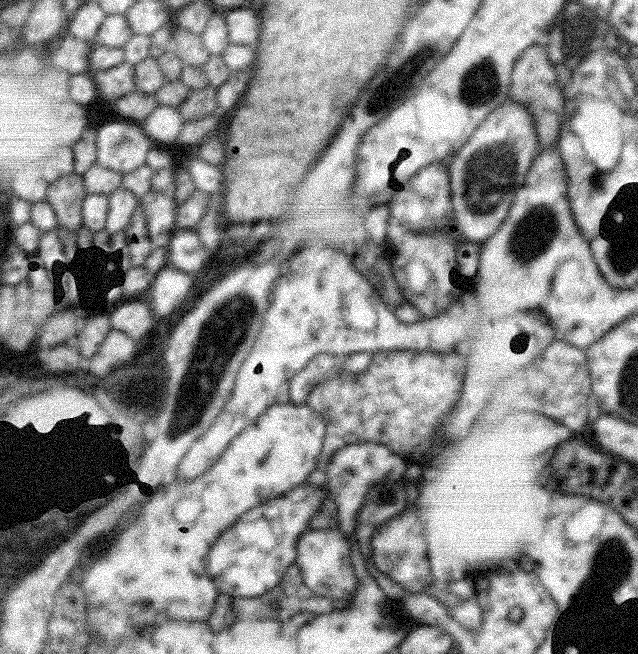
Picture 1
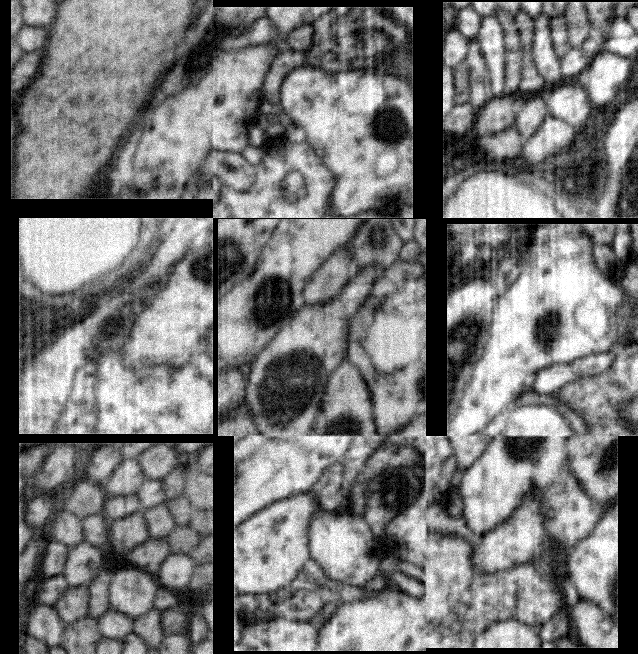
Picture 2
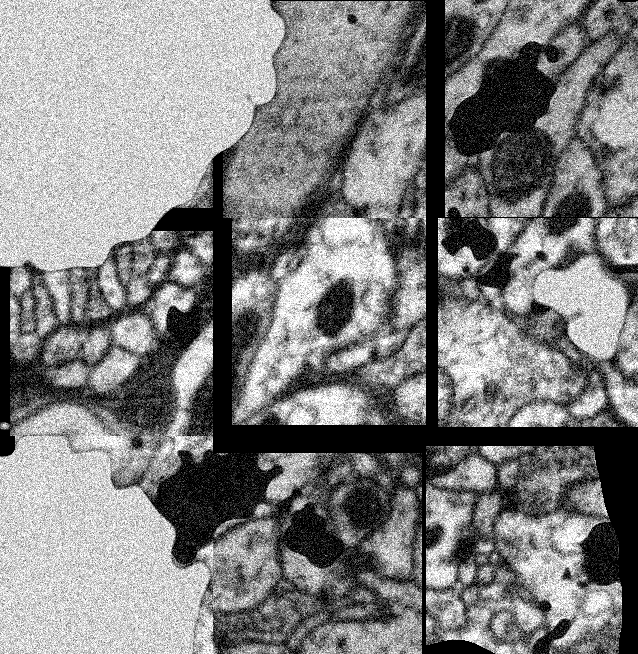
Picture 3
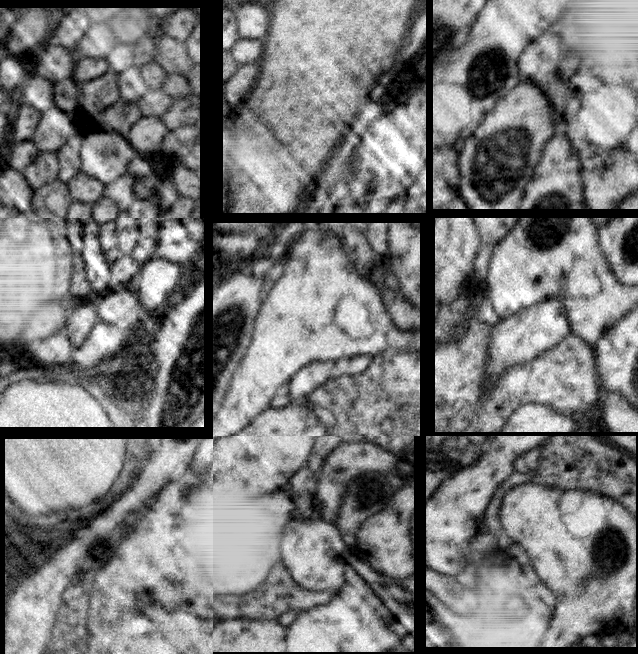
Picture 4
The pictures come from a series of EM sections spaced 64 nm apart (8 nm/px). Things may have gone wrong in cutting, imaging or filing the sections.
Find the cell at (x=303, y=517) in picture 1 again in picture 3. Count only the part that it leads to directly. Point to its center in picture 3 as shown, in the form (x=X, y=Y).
(x=235, y=574)

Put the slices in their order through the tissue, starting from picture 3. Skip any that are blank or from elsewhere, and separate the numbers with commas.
3, 2, 4, 1

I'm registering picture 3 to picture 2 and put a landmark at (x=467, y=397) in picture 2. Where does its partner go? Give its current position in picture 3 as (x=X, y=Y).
(x=252, y=380)

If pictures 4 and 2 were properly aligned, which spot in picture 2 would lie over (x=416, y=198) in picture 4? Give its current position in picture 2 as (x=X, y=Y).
(x=203, y=185)

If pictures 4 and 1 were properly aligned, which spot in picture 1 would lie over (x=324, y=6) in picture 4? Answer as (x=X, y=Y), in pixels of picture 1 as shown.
(x=314, y=12)

